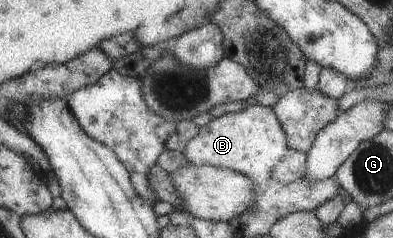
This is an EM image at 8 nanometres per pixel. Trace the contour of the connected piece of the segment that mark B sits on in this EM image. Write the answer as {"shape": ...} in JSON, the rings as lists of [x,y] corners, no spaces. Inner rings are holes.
{"shape":[[[254,105],[238,112],[226,113],[217,119],[212,118],[210,123],[200,127],[199,135],[189,142],[184,155],[188,163],[199,166],[208,164],[236,170],[246,174],[252,181],[258,183],[259,181],[266,181],[272,178],[273,170],[276,169],[285,154],[288,153],[288,149],[290,147],[287,134],[279,118],[276,117],[273,107]]]}

